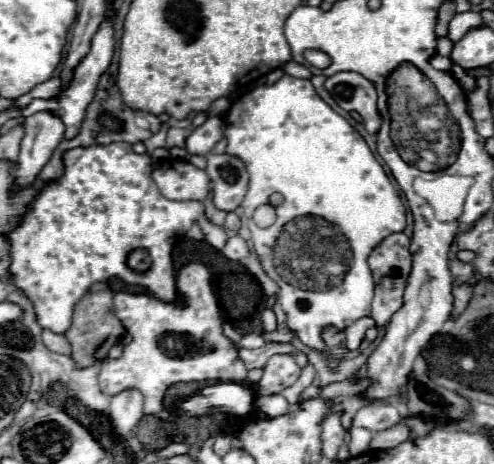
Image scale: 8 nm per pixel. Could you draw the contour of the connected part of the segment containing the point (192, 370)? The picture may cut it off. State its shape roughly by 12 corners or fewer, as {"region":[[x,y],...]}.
{"region":[[177,271],[181,305],[121,291],[131,335],[99,387],[167,423],[177,381],[243,381],[211,271]]}

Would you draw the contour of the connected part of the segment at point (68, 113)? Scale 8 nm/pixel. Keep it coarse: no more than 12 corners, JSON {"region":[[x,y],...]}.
{"region":[[107,9],[69,89],[33,99],[23,117],[51,109],[75,137],[115,47]]}

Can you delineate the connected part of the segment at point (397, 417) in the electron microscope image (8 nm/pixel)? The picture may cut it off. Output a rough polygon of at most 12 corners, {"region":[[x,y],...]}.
{"region":[[387,401],[357,411],[353,427],[381,431],[397,425],[401,413]]}

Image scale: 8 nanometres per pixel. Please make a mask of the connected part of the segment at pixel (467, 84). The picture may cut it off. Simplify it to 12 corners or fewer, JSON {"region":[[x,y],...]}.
{"region":[[453,63],[453,74],[465,91],[474,90],[476,79],[461,73],[461,67]]}

